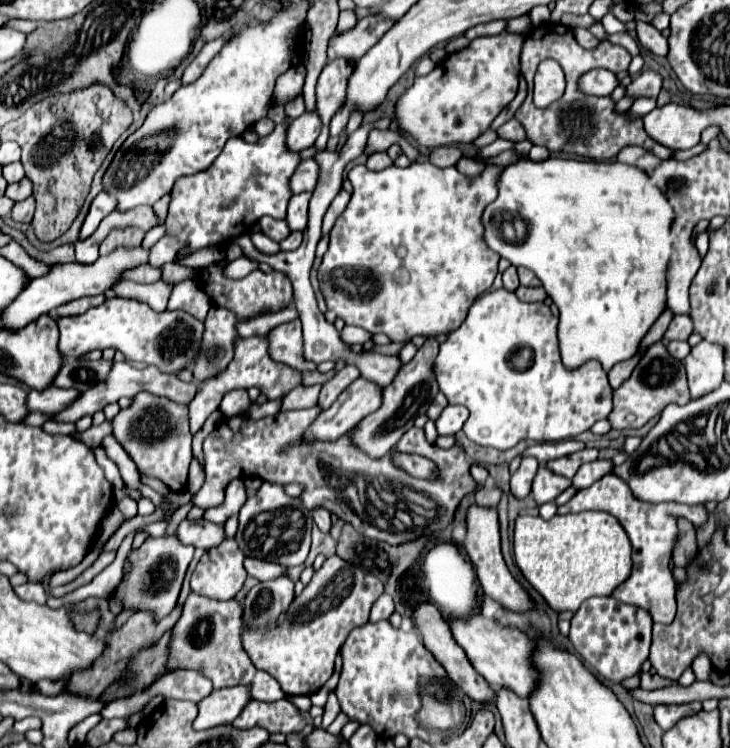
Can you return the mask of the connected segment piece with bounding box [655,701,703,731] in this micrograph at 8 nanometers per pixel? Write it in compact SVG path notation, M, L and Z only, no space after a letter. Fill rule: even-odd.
M693 701L693 703L687 703L687 705L657 705L655 707L655 721L657 725L667 731L671 729L679 719L683 717L689 717L693 713L699 713L703 709L701 701Z

